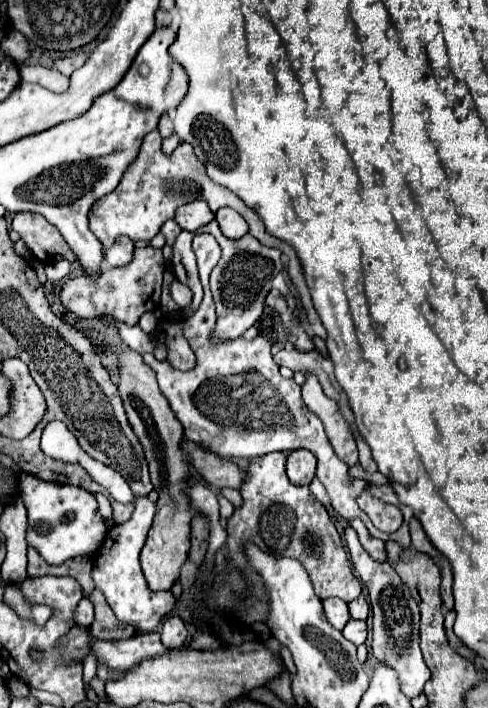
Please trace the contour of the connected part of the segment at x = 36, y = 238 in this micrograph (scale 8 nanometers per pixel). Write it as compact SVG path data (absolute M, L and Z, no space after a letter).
M18 212L12 220L12 228L20 234L38 262L54 264L64 258L68 262L76 260L66 240L56 232L56 226L52 226L44 216L36 212Z

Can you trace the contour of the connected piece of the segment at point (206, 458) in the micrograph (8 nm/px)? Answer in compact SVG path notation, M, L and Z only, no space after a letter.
M188 442L186 446L182 446L184 452L188 452L194 460L194 468L202 474L202 478L214 488L214 490L222 490L222 488L236 488L240 490L240 486L246 480L246 472L232 460L220 458L208 450L202 450L198 444Z

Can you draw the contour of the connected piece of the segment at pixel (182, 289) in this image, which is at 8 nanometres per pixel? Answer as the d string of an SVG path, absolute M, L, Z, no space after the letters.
M172 282L172 284L170 284L170 294L172 294L174 302L176 302L182 310L184 310L186 306L190 306L190 302L192 302L192 292L190 292L190 288L184 286L184 284L180 284L180 282Z

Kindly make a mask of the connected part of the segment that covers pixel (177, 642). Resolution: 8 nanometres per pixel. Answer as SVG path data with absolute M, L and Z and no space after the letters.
M166 616L162 620L162 628L160 628L160 636L162 636L162 644L166 648L182 648L186 644L186 636L188 630L184 626L184 622L178 616Z

